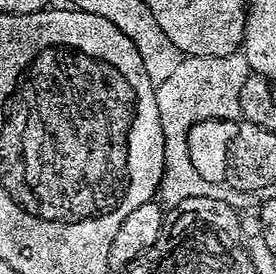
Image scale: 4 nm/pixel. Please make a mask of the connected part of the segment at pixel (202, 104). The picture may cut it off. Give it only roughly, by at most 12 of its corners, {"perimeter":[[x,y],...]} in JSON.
{"perimeter":[[243,51],[181,57],[157,83],[161,185],[209,189],[188,132],[233,121],[251,74]]}

